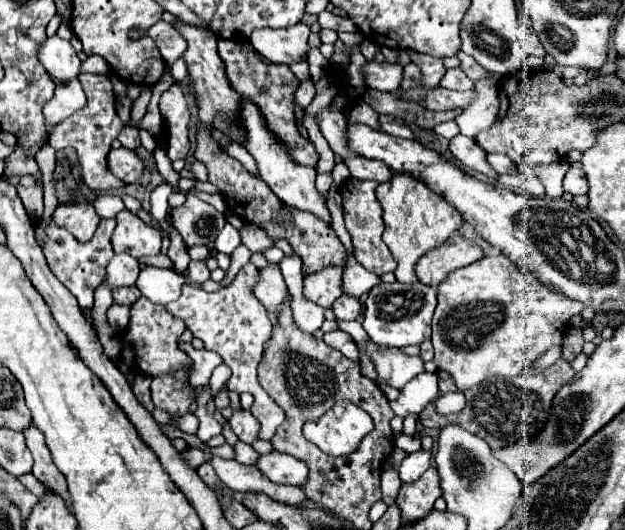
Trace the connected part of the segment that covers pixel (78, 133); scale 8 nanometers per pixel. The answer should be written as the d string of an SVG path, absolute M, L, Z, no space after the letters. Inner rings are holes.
M83 73L79 75L79 81L83 85L83 91L87 95L87 103L83 109L75 111L71 117L67 117L63 123L59 123L49 137L49 143L55 149L63 147L75 147L81 167L83 167L83 179L85 185L95 191L119 191L125 185L107 171L107 153L111 149L111 143L117 139L117 135L123 129L123 121L115 113L115 93L111 79L107 75L95 75L95 73Z

